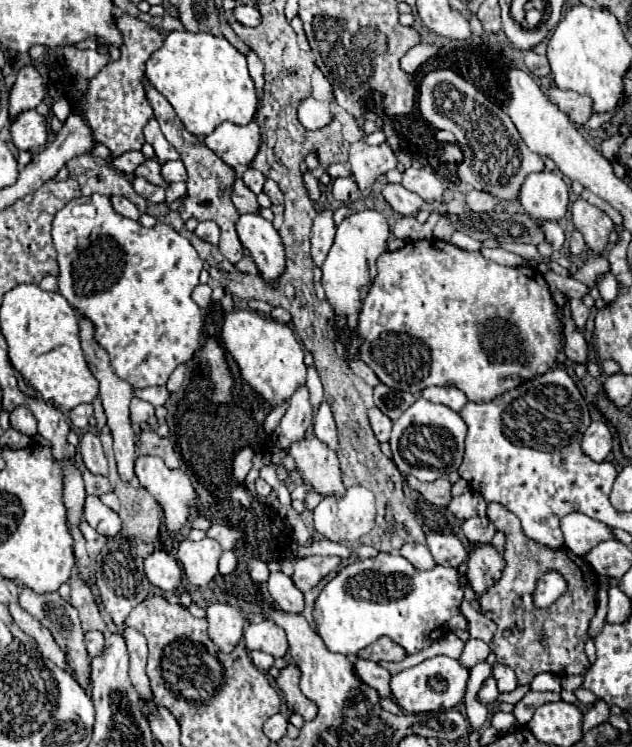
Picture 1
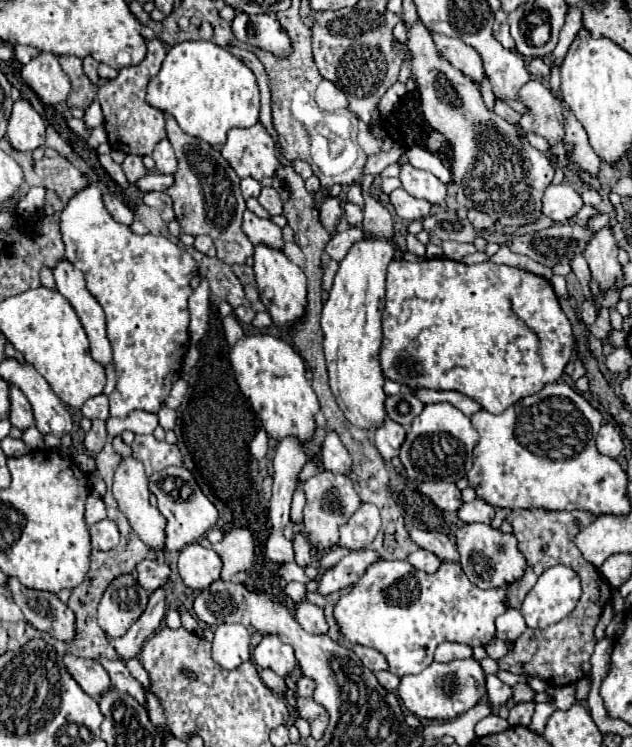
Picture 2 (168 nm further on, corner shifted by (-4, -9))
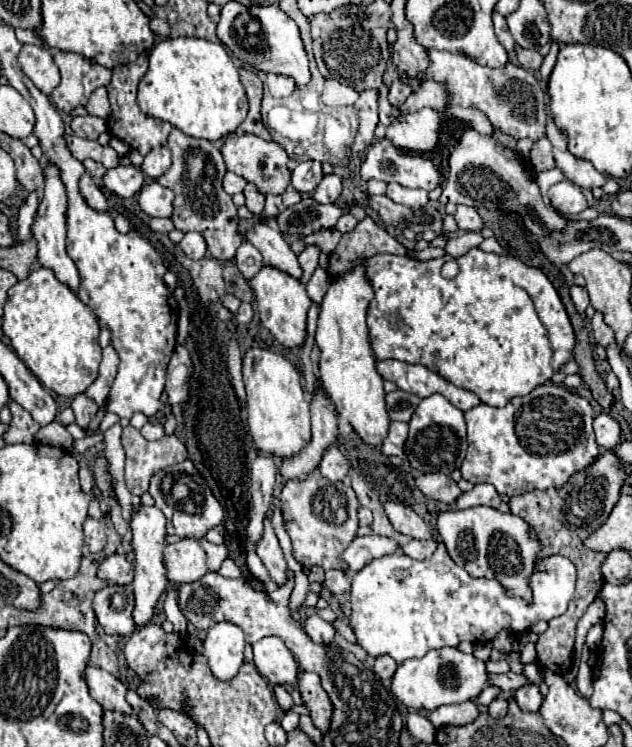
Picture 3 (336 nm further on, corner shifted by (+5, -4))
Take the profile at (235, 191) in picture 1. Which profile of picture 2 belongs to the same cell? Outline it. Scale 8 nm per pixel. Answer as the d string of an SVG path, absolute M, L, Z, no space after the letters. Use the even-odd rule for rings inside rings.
M251 210L245 212L243 218L243 232L249 236L253 244L263 244L275 250L283 250L283 238L281 238L281 228L273 224L271 220L255 216Z

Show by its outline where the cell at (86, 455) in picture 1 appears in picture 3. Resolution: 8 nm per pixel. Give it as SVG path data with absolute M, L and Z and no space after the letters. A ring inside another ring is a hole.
M80 393L80 395L76 395L74 401L72 401L72 411L74 411L74 415L76 415L76 423L78 423L82 429L86 429L86 425L90 425L90 421L92 421L94 413L98 411L98 407L96 407L96 403L94 403L92 399L88 399L84 393Z

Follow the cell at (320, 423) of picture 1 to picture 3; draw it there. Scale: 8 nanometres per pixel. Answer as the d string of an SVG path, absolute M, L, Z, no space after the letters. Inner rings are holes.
M330 445L318 465L318 469L322 471L322 475L330 481L342 481L350 469L348 459L340 453L340 449L336 445Z

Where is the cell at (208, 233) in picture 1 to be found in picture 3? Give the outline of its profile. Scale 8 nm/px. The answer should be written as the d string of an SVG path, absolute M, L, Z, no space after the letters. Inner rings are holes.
M186 233L184 239L180 241L180 249L190 257L190 259L202 259L206 255L206 241L200 233Z

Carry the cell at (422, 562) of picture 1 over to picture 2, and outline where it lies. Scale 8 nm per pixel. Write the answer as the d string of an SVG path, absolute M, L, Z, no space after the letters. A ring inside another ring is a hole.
M423 548L415 550L413 554L409 554L407 560L409 560L417 570L423 570L423 572L429 572L429 574L433 574L433 572L439 568L439 564L441 564L441 560L439 560L433 552L423 550Z

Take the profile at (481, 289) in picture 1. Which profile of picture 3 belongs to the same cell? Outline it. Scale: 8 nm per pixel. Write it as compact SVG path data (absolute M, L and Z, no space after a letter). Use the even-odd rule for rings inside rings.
M470 249L470 253L456 259L460 267L458 275L454 279L444 279L440 271L448 259L450 255L432 261L416 261L406 255L374 255L368 259L368 279L374 287L374 299L368 307L370 345L374 357L378 361L398 359L404 363L426 365L430 371L462 389L472 391L482 403L492 407L504 407L512 397L526 395L538 385L551 380L558 369L572 357L574 331L560 295L548 277L540 269L526 267L510 254L496 255L484 253L480 249Z

